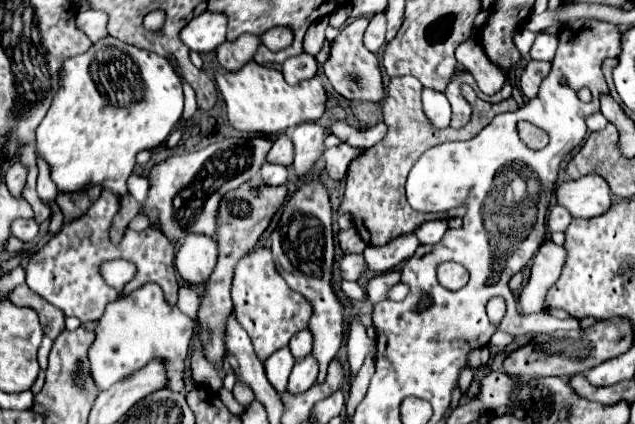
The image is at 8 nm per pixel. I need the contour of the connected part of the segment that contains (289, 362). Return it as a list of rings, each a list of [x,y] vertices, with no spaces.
[[[281,348],[281,350],[277,350],[275,354],[271,354],[271,356],[265,360],[267,378],[269,378],[271,386],[273,386],[279,394],[285,392],[287,378],[289,378],[289,374],[291,374],[293,364],[295,364],[295,358],[291,356],[291,350],[289,350],[289,348]]]

